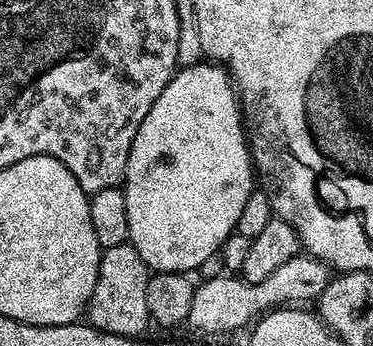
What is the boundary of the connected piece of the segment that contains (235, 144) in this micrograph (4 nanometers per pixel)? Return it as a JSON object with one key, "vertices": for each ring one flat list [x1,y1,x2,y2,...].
{"vertices":[[198,63,178,68,173,78,163,87,163,95,151,103,151,111,147,111,147,119,139,127,135,135,135,143,131,147,131,155,127,161,127,171,123,182,125,198,127,199,127,227,129,228,128,244,139,251,139,259,153,273,183,273,186,275,200,270,203,259,211,259,211,255,219,252,224,241,228,239,237,227,239,214,247,199,255,191,255,170,253,160,249,154,249,142,245,136,245,122,241,112,239,94,231,80,230,74,216,63]]}

